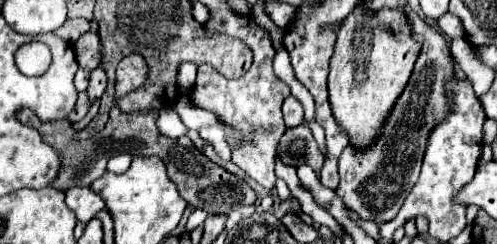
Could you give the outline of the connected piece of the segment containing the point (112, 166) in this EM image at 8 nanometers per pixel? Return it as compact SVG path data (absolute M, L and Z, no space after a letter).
M113 155L107 163L107 171L121 175L131 167L131 159L133 159L133 155Z

